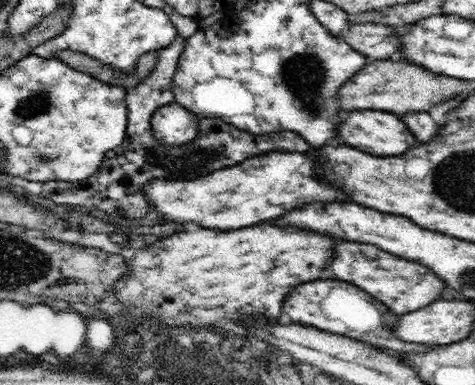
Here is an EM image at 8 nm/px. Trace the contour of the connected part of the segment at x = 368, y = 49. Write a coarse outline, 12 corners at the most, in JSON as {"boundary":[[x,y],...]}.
{"boundary":[[350,24],[340,35],[369,61],[393,58],[396,30]]}

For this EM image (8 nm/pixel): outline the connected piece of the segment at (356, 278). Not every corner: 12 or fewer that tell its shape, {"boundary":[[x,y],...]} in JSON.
{"boundary":[[342,242],[328,266],[406,314],[438,300],[444,282],[372,244]]}

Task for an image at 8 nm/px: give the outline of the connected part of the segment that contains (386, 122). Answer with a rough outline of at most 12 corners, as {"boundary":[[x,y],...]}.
{"boundary":[[352,112],[338,126],[344,144],[398,156],[416,144],[398,116]]}

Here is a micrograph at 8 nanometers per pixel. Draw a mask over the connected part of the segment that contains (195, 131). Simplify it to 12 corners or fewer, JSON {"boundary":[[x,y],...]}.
{"boundary":[[176,102],[151,118],[154,137],[168,147],[191,143],[199,117]]}

